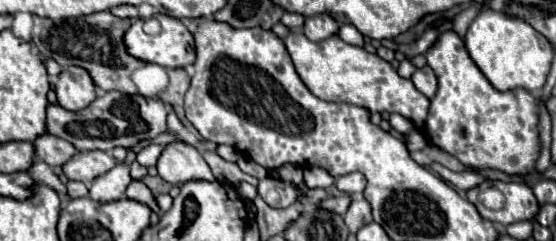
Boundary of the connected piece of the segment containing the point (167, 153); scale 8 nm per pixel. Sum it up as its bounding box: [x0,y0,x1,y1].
[157,140,215,184]

